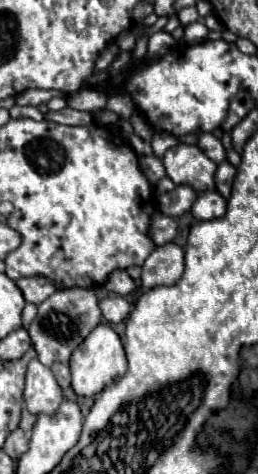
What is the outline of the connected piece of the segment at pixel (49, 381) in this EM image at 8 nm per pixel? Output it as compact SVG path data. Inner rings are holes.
M32 359L28 363L26 371L26 387L24 387L24 401L30 413L46 413L56 411L58 405L62 403L64 395L60 385L56 383L54 373L42 365L38 359Z

